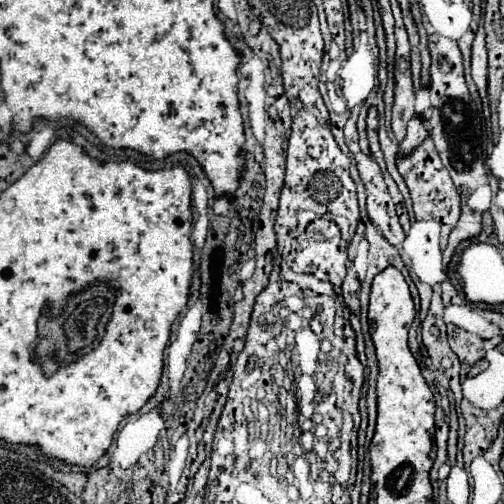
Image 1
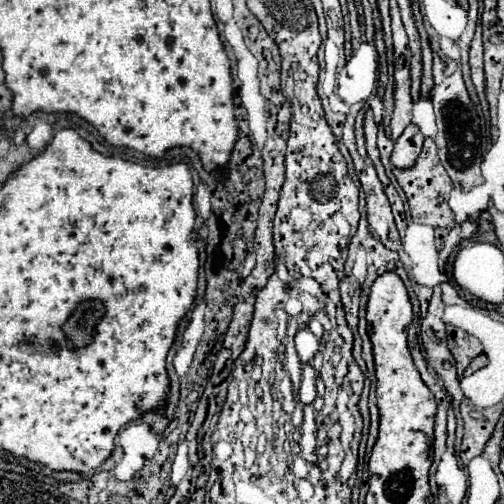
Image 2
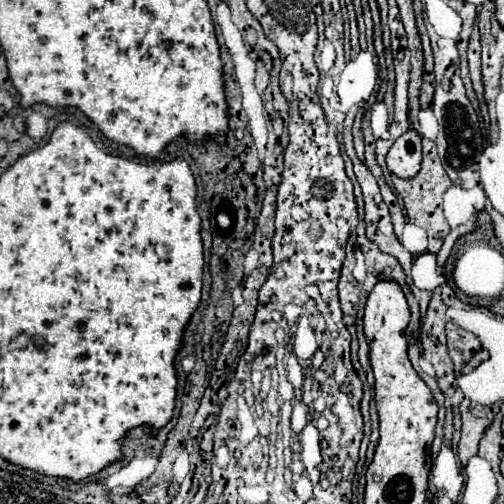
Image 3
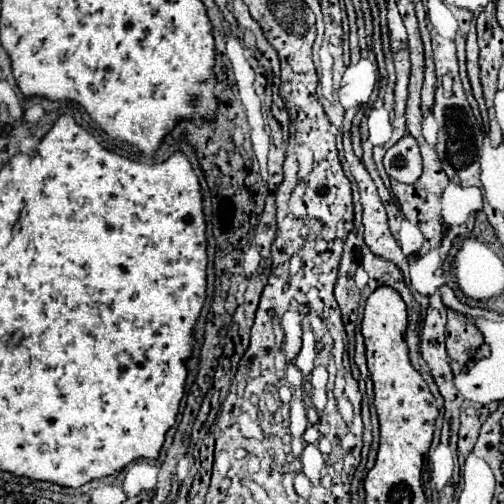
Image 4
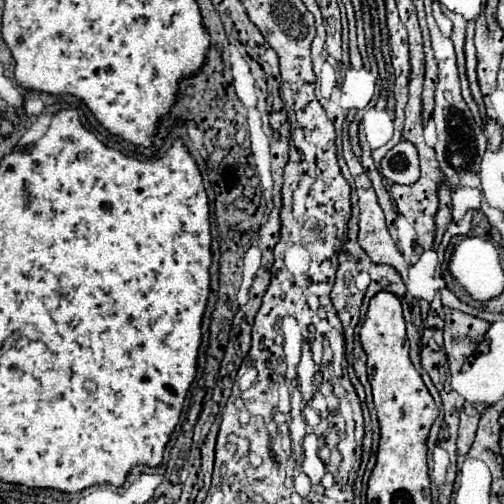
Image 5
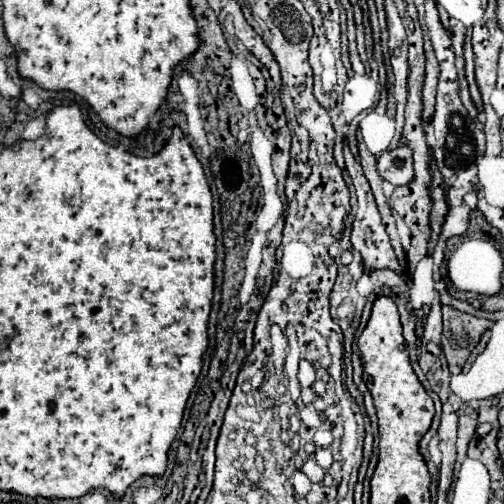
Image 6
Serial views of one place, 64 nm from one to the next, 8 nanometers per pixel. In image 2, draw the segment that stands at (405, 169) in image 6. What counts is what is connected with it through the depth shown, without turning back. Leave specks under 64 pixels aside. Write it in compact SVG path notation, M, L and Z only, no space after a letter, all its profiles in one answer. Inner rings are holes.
M410 124L404 134L396 140L390 162L394 168L412 168L416 164L416 156L420 156L424 136L418 130L418 126Z

